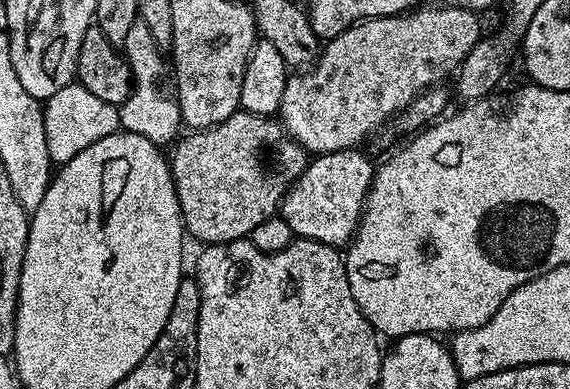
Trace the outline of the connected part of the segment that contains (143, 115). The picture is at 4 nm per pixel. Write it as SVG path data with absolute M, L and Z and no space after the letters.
M140 20L140 27L138 27L138 21L133 23L122 49L134 78L134 87L129 97L119 106L119 126L123 130L147 138L158 146L167 146L177 138L178 127L181 128L182 122L177 100L171 88L169 91L164 77L164 63L158 57L162 49L156 45L148 25L142 20Z

